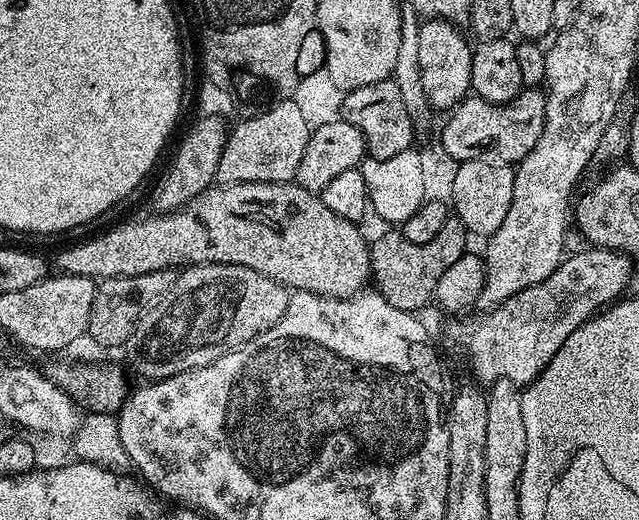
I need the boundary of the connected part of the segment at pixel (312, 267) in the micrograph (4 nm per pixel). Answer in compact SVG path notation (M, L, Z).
M285 181L277 183L237 183L236 185L225 185L222 183L212 184L211 188L201 191L192 201L184 203L180 209L172 209L170 213L156 212L155 217L143 217L140 221L127 221L124 225L119 225L116 229L107 229L104 233L99 233L96 237L91 237L88 241L83 241L80 245L71 245L68 249L63 249L53 257L55 265L60 274L68 273L78 277L90 277L92 279L102 279L105 277L132 277L133 275L145 275L149 271L161 271L162 269L175 269L176 267L186 267L189 265L212 265L221 263L222 265L244 265L269 279L278 281L280 285L287 286L288 290L301 293L316 293L322 297L354 297L357 293L362 293L368 288L372 280L371 267L373 264L373 249L363 238L363 233L350 221L350 216L335 214L333 210L323 202L319 193L311 193L305 187Z

